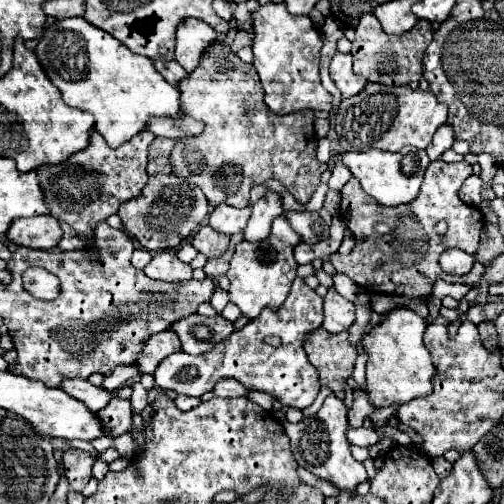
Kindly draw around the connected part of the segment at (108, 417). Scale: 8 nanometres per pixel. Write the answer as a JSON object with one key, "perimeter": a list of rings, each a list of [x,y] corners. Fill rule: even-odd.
{"perimeter":[[[112,396],[106,408],[98,412],[98,418],[106,426],[110,436],[118,436],[130,430],[132,426],[132,404],[120,396]]]}

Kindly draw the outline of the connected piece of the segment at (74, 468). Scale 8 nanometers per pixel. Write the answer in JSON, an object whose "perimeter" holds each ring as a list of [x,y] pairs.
{"perimeter":[[[68,448],[62,456],[62,462],[64,462],[64,468],[66,468],[66,478],[70,482],[70,486],[80,492],[90,476],[92,476],[92,464],[94,464],[94,456],[90,452],[84,452],[84,450],[74,450],[74,448]]]}

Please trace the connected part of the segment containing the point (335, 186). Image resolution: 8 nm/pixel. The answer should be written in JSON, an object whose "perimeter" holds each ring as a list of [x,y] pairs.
{"perimeter":[[[338,162],[338,164],[332,168],[332,176],[330,176],[328,186],[330,186],[332,190],[342,190],[342,186],[344,186],[350,178],[352,178],[352,172],[350,172],[342,162]]]}

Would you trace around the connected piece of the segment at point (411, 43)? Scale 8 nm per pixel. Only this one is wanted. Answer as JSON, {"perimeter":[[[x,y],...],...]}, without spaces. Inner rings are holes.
{"perimeter":[[[364,14],[356,26],[356,40],[352,42],[352,58],[354,58],[354,72],[364,76],[368,82],[378,82],[386,86],[412,86],[418,90],[418,82],[422,78],[422,58],[426,52],[428,42],[432,40],[432,24],[426,20],[418,20],[418,24],[402,34],[390,36],[380,28],[380,22],[374,14]],[[382,64],[394,64],[394,72],[382,72]]]}

